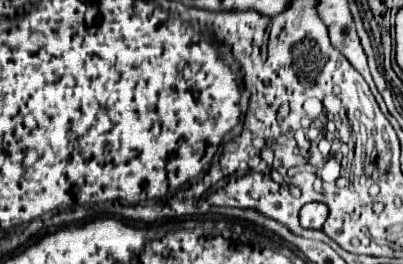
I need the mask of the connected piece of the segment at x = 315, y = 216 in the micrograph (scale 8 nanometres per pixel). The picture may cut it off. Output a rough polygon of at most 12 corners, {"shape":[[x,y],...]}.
{"shape":[[305,204],[299,214],[303,228],[321,228],[327,220],[327,206]]}

